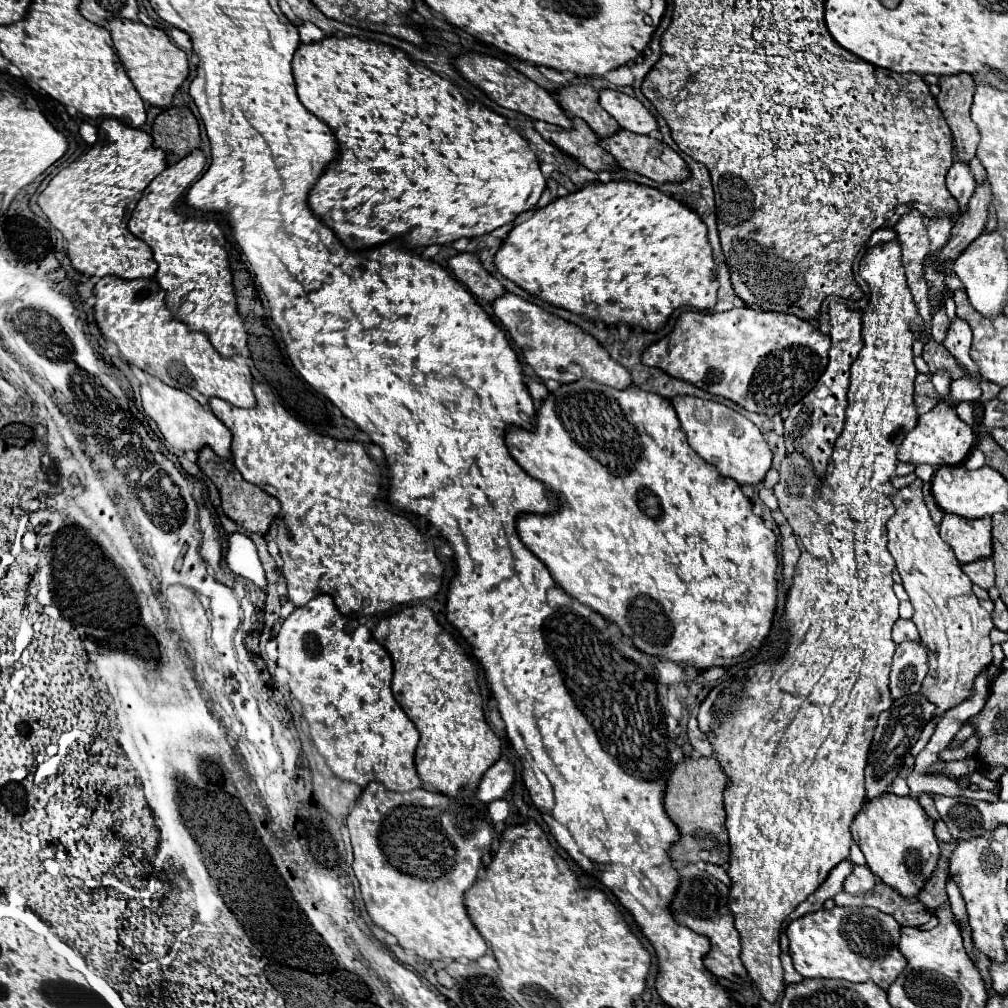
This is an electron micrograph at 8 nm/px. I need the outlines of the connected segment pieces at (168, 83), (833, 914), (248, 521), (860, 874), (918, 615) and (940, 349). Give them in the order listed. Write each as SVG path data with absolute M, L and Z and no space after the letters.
M113 19L109 21L109 29L111 29L117 55L129 79L133 81L137 93L141 95L141 99L155 107L169 107L173 101L173 95L189 75L187 55L165 35L165 31L157 27L147 27L139 21Z
M875 907L819 909L817 913L789 923L789 955L795 971L807 979L845 979L851 983L873 981L887 991L905 967L905 959L899 955L897 947L899 929L901 925L895 923L891 915L881 913Z
M203 447L197 453L197 465L199 469L217 485L219 493L221 493L221 503L223 503L223 511L237 523L241 523L247 531L253 533L261 533L265 535L273 517L279 513L279 501L271 495L267 495L261 487L249 483L243 479L243 475L237 471L237 467L233 465L233 461L229 459L221 459L215 451L211 451L211 447Z
M855 865L853 873L847 877L843 891L849 895L865 895L875 887L875 875L869 871L869 867Z
M915 479L911 485L897 489L891 495L895 515L887 523L889 551L897 561L903 587L915 609L913 621L919 629L921 641L931 651L931 669L923 681L923 695L937 705L935 715L959 705L971 695L975 675L991 663L989 631L993 629L991 615L979 605L971 591L969 577L961 571L951 547L939 537L929 509L921 495L923 481Z
M929 339L925 343L925 349L923 349L923 359L927 361L931 373L935 373L937 369L947 369L951 373L951 379L959 379L963 375L967 375L963 371L963 367L957 363L957 359L947 351L945 345Z

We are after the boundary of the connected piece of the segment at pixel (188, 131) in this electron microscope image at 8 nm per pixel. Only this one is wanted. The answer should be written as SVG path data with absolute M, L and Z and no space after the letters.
M169 107L153 123L153 143L165 151L167 165L175 165L201 147L201 131L187 107Z

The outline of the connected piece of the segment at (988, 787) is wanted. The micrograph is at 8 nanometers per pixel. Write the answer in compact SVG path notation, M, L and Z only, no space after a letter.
M978 771L968 774L967 776L969 778L970 784L976 784L982 790L991 792L1000 791L999 789L997 789L993 781L987 779L982 773Z

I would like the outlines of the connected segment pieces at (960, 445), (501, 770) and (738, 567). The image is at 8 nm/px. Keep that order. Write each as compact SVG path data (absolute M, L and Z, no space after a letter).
M939 401L929 413L921 415L915 429L907 433L907 437L899 445L897 459L913 463L913 465L929 463L933 467L959 465L959 463L965 461L965 457L973 449L973 443L975 443L975 433L971 429L971 425L965 423L963 419L959 419L953 405L949 405L945 401Z
M499 759L489 771L487 775L483 775L481 783L479 783L479 791L475 793L475 797L483 803L491 803L497 799L503 799L503 795L513 787L515 783L515 767L513 763Z
M593 379L563 383L555 391L551 391L547 399L541 401L535 415L535 427L531 431L515 425L509 427L505 433L505 443L513 459L531 477L543 481L551 491L555 491L563 499L559 501L557 513L549 513L549 515L523 513L517 519L517 533L521 541L547 565L551 577L559 587L563 587L571 597L585 603L599 615L603 615L609 623L615 623L621 629L621 633L629 641L633 641L633 645L639 651L649 653L653 657L665 657L675 663L685 661L687 665L703 671L713 665L717 667L735 665L737 661L755 655L751 651L755 651L761 645L761 641L767 637L771 629L775 601L777 601L777 557L775 557L777 537L771 529L765 527L763 519L753 513L753 505L743 495L739 483L735 483L735 479L727 479L711 463L707 463L705 459L695 455L695 451L691 451L691 445L685 439L685 431L681 429L681 423L669 399L643 391L637 385L625 389L613 389Z

